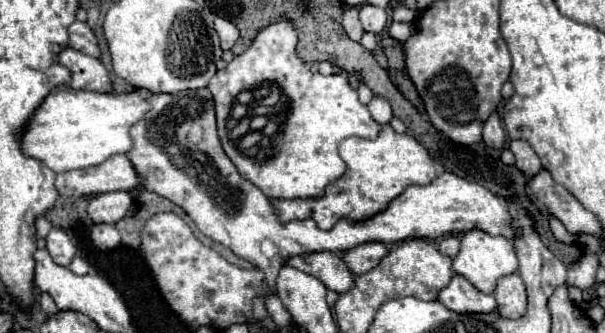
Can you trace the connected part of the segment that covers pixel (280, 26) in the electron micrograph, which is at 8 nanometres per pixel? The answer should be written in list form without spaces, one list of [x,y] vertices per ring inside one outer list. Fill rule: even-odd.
[[[290,21],[268,25],[256,35],[252,45],[242,55],[234,57],[226,69],[218,71],[208,85],[208,89],[214,95],[218,135],[226,155],[232,159],[238,173],[250,183],[254,183],[270,199],[322,197],[326,185],[340,179],[346,171],[346,163],[338,155],[338,145],[344,141],[344,137],[376,139],[382,129],[382,125],[372,119],[368,107],[358,101],[358,93],[350,85],[350,81],[340,73],[330,77],[312,73],[308,65],[304,65],[296,57],[296,43],[298,43],[296,29]],[[266,81],[276,81],[280,85],[280,89],[290,99],[292,113],[284,121],[280,143],[274,151],[274,157],[258,161],[238,153],[234,143],[228,139],[226,119],[234,103],[234,97],[242,89],[254,89]]]

